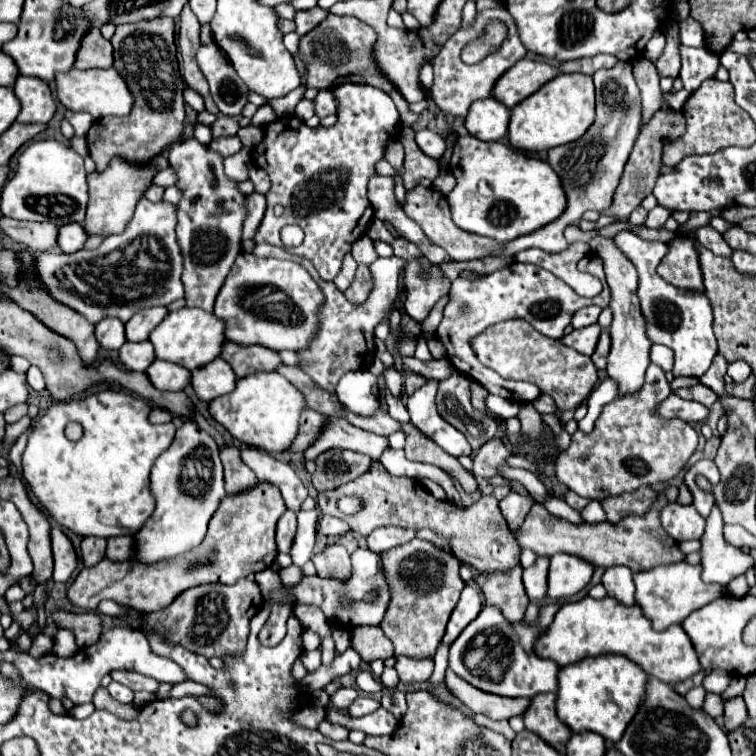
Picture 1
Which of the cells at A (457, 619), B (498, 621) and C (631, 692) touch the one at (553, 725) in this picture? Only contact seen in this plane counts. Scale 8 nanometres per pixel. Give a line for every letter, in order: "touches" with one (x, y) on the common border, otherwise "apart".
A: apart
B: touches (542, 692)
C: touches (557, 715)

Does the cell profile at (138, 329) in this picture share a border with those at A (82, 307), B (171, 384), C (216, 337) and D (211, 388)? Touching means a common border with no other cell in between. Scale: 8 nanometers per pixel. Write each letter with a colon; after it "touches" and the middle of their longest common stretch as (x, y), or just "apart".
A: touches (145, 308)
B: apart
C: touches (157, 325)
D: apart

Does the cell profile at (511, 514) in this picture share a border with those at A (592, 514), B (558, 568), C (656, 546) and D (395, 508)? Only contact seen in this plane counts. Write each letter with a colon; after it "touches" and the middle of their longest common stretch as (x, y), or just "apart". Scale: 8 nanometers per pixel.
A: apart
B: apart
C: touches (524, 518)
D: touches (505, 519)

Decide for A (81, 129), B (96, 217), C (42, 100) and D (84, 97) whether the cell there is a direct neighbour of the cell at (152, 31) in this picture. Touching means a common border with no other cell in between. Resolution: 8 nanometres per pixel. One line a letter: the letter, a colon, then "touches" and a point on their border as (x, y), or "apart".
A: touches (89, 128)
B: touches (128, 162)
C: apart
D: touches (130, 95)

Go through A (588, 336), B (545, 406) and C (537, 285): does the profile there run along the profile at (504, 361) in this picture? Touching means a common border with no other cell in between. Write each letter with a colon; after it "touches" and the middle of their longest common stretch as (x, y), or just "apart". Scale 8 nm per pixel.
A: touches (573, 348)
B: touches (551, 399)
C: touches (498, 372)

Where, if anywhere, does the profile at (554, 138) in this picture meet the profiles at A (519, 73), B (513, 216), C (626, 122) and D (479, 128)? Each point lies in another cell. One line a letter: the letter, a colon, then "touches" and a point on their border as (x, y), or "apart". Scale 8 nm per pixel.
A: touches (535, 91)
B: touches (522, 150)
C: touches (589, 125)
D: touches (508, 122)

